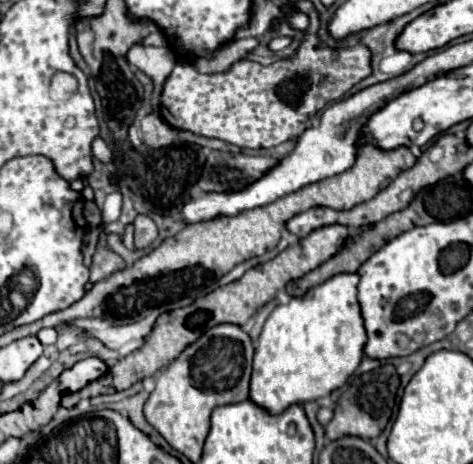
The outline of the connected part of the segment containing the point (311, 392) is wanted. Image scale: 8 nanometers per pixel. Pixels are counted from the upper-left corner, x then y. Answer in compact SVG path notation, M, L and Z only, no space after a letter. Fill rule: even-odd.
M357 272L337 274L289 304L277 306L267 318L257 342L251 378L251 400L271 414L291 404L317 400L341 388L365 356L365 322L357 304Z

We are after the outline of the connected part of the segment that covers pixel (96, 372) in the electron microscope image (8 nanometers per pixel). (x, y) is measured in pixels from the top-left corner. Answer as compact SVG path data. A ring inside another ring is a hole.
M85 358L59 376L59 386L63 392L77 392L89 382L101 378L105 372L107 366L99 358Z

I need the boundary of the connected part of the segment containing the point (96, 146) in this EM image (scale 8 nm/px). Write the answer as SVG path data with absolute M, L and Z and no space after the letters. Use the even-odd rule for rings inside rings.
M97 138L95 142L93 142L93 156L95 158L99 158L101 162L113 162L113 150L101 140L101 138Z

